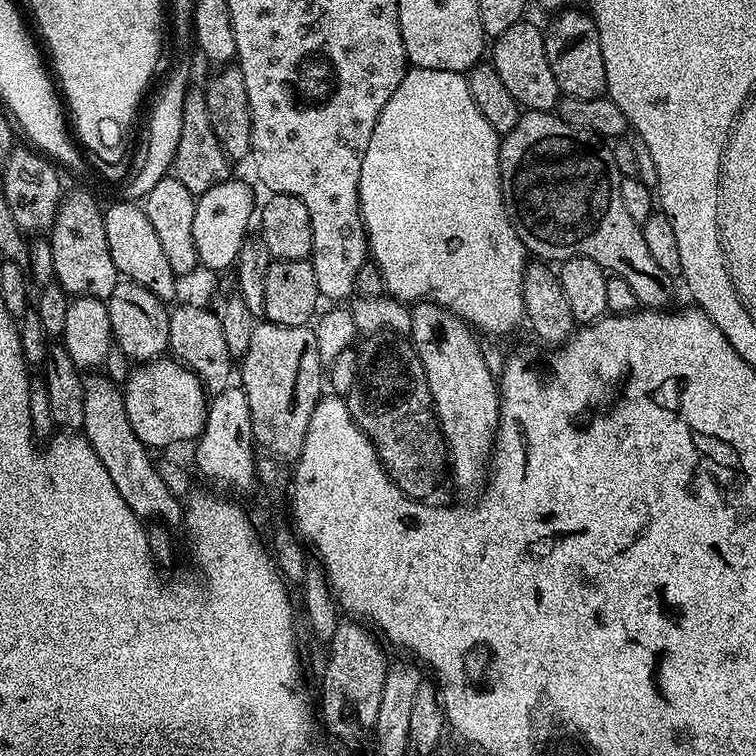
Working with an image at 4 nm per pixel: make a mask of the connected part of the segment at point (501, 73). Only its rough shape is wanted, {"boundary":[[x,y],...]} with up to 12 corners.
{"boundary":[[522,19],[490,63],[521,109],[552,112],[562,93],[544,32]]}

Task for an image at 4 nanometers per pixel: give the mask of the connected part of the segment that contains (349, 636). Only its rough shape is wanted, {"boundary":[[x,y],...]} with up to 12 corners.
{"boundary":[[341,621],[322,718],[342,744],[375,729],[389,667],[381,641]]}

